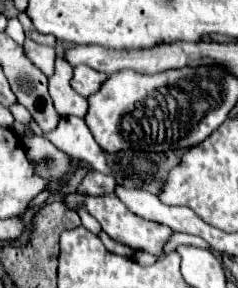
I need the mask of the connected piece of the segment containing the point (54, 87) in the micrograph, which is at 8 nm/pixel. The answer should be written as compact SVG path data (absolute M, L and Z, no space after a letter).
M57 56L55 58L55 74L53 74L53 78L49 78L49 94L53 98L55 110L61 116L85 118L87 100L71 88L71 84L69 84L71 76L73 76L73 68L69 66L69 62L63 56Z

